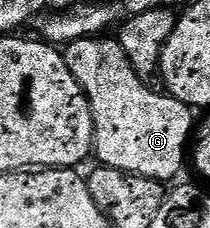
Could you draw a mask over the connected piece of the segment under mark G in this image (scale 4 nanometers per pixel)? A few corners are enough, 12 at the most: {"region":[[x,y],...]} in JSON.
{"region":[[119,39],[76,40],[103,167],[171,182],[193,109],[132,69]]}

